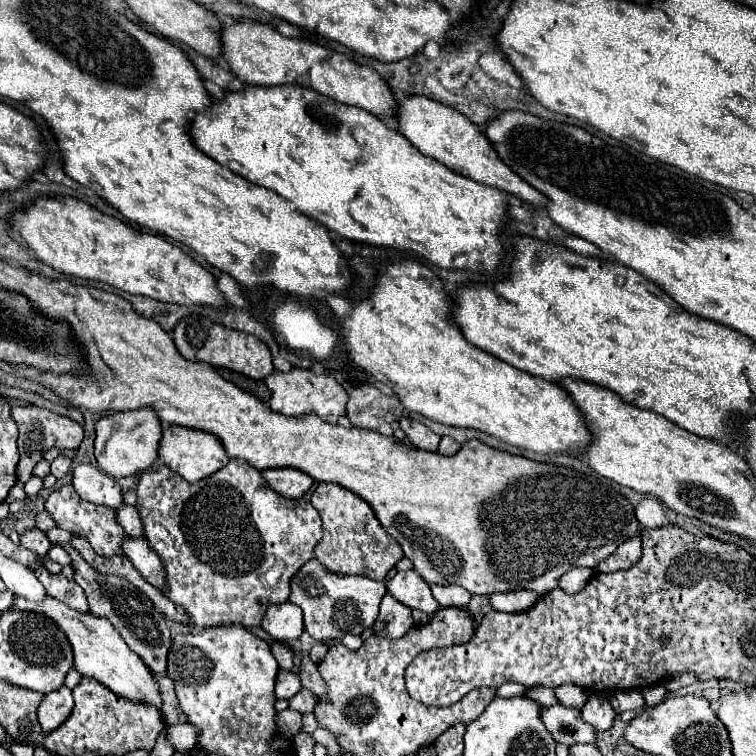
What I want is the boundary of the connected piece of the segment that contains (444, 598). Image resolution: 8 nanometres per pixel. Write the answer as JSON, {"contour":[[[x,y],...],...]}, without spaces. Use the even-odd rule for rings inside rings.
{"contour":[[[433,585],[431,591],[441,607],[465,607],[469,603],[469,593],[457,585]]]}

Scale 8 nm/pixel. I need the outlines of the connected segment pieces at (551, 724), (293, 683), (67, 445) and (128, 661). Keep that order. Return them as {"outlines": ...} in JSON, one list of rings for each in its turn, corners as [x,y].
{"outlines":[[[[551,705],[541,709],[541,721],[557,743],[595,743],[595,729],[581,719],[581,713],[571,707]]],[[[281,669],[279,675],[277,675],[277,683],[275,683],[275,695],[277,695],[277,699],[291,699],[299,691],[301,691],[301,681],[299,681],[297,673]]],[[[27,405],[27,407],[13,407],[11,411],[15,423],[19,425],[19,439],[17,439],[17,445],[19,445],[19,465],[17,465],[17,479],[19,481],[27,481],[31,477],[31,469],[35,467],[35,463],[39,463],[43,459],[43,453],[51,447],[59,447],[59,449],[77,449],[83,441],[83,427],[69,419],[69,417],[61,417],[57,413],[51,413],[47,409],[41,409],[41,407],[33,407],[33,405]]],[[[15,597],[13,609],[39,611],[45,617],[53,619],[69,637],[71,647],[73,647],[73,655],[75,655],[75,669],[81,675],[97,679],[99,683],[103,683],[107,689],[111,689],[115,695],[119,695],[123,699],[157,707],[161,713],[163,699],[159,695],[159,683],[155,681],[153,671],[147,667],[147,663],[135,651],[129,649],[129,645],[123,641],[123,637],[115,631],[115,627],[107,619],[95,617],[89,613],[79,613],[57,599],[45,599],[43,603],[31,603],[27,599]]]]}

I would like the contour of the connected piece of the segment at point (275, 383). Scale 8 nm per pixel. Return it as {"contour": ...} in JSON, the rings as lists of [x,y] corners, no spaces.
{"contour":[[[291,369],[287,373],[275,371],[265,379],[265,383],[273,391],[269,405],[275,413],[283,413],[287,417],[303,417],[303,415],[315,413],[317,417],[321,417],[325,423],[331,423],[331,425],[335,425],[337,419],[345,415],[347,393],[329,373],[319,375],[319,373],[313,373],[311,369]]]}

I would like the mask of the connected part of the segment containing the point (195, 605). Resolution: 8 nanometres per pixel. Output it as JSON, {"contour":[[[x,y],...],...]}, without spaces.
{"contour":[[[231,459],[223,469],[219,469],[217,473],[197,481],[197,483],[187,483],[185,479],[181,479],[181,475],[175,475],[169,467],[161,465],[155,471],[145,471],[139,477],[139,485],[137,485],[137,509],[141,513],[143,525],[145,525],[145,537],[151,545],[153,551],[159,553],[159,557],[163,559],[165,571],[167,571],[167,591],[163,591],[173,603],[185,607],[191,615],[191,625],[207,629],[207,627],[215,627],[221,623],[239,623],[243,627],[253,627],[253,625],[261,625],[263,613],[265,613],[265,605],[271,603],[285,603],[289,597],[289,581],[291,577],[299,571],[301,565],[305,565],[309,559],[313,559],[313,547],[319,543],[319,539],[323,537],[323,529],[321,529],[321,517],[319,513],[311,507],[309,501],[305,499],[287,499],[279,493],[275,493],[273,489],[269,489],[269,485],[265,483],[265,479],[261,477],[261,471],[257,471],[255,467],[251,467],[249,463],[245,463],[243,459]]]}

